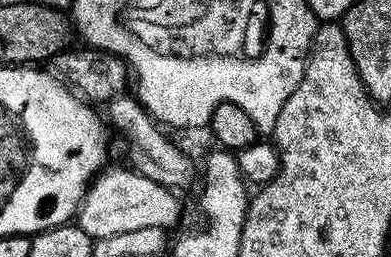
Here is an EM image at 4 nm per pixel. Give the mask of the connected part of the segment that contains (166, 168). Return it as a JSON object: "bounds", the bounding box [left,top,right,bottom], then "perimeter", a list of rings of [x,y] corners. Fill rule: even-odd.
{"bounds":[107,94,198,189],"perimeter":[[[131,94],[117,95],[107,100],[107,120],[116,126],[116,131],[128,142],[128,159],[131,170],[142,173],[142,177],[150,177],[150,181],[158,181],[158,185],[181,189],[197,182],[198,167],[192,164],[192,159],[184,151],[179,151],[166,136],[155,119],[140,105],[139,99]],[[160,130],[160,131],[159,131]],[[132,162],[132,163],[131,163]]]}

